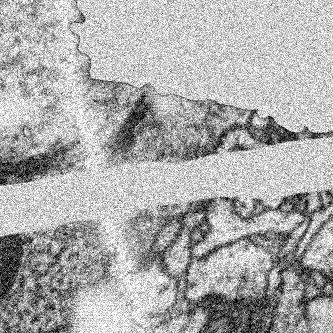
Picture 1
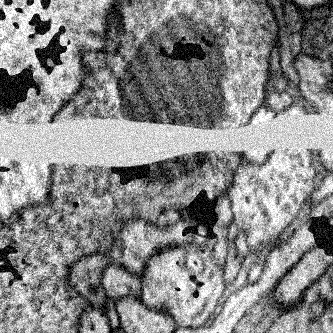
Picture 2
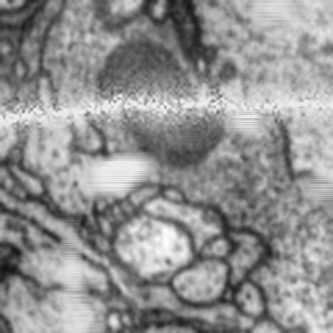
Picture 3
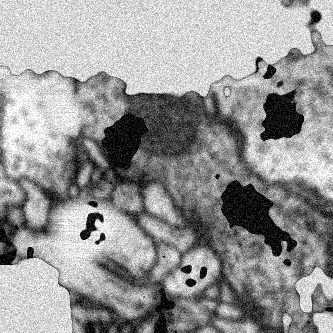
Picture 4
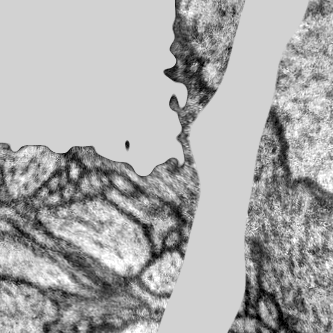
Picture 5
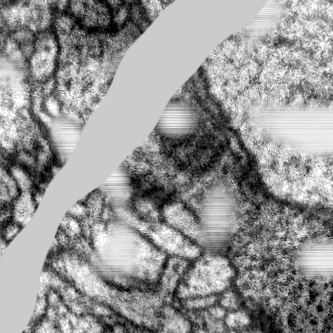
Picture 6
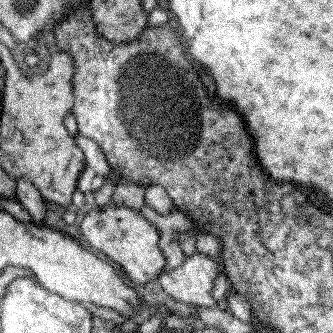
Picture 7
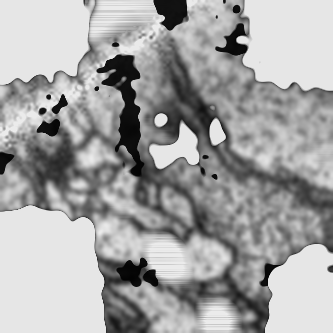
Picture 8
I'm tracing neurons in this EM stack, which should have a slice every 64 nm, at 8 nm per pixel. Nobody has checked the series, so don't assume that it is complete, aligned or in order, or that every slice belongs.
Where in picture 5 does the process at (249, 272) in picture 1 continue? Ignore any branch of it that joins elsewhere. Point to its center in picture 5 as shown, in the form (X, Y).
(120, 243)

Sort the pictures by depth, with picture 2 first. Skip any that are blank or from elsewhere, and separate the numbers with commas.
2, 3, 5, 7, 4, 6, 8, 1

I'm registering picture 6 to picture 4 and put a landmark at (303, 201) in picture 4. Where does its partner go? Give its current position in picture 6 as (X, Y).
(329, 223)

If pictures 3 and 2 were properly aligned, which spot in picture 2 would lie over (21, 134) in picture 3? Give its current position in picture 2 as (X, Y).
(323, 156)

